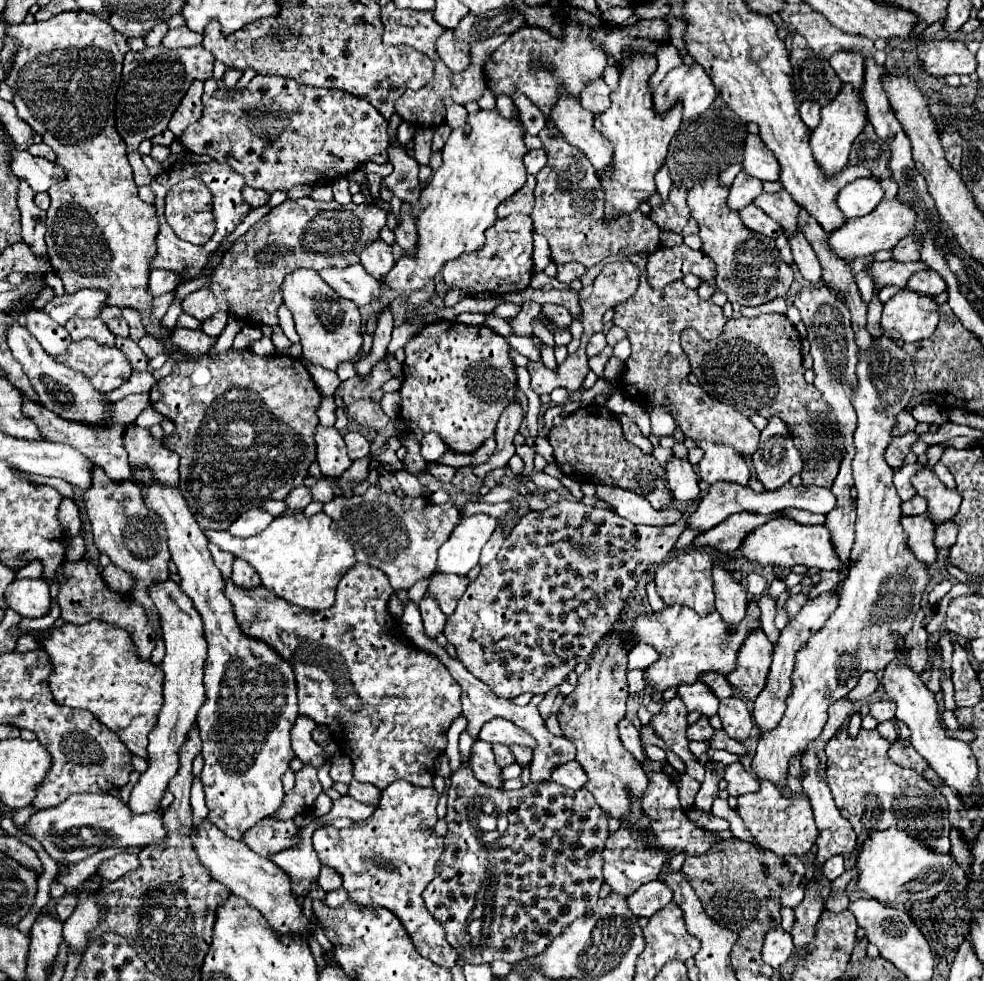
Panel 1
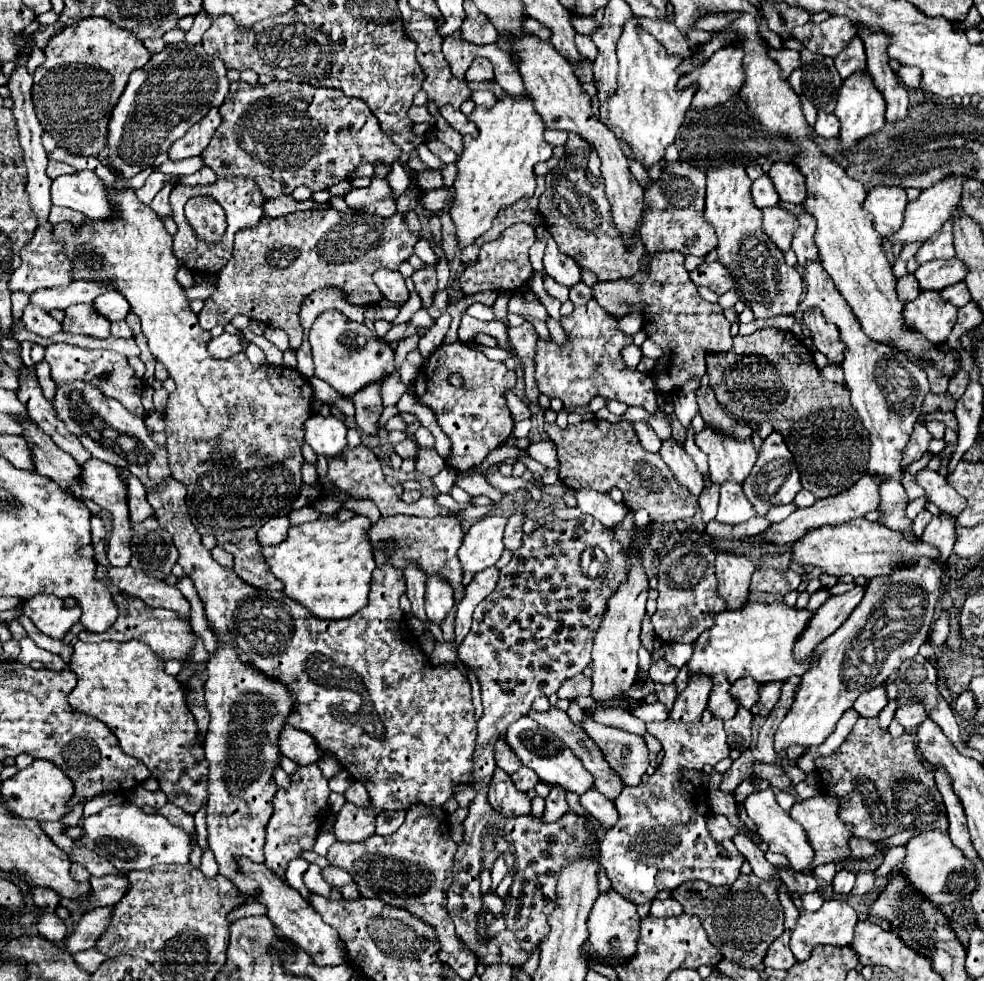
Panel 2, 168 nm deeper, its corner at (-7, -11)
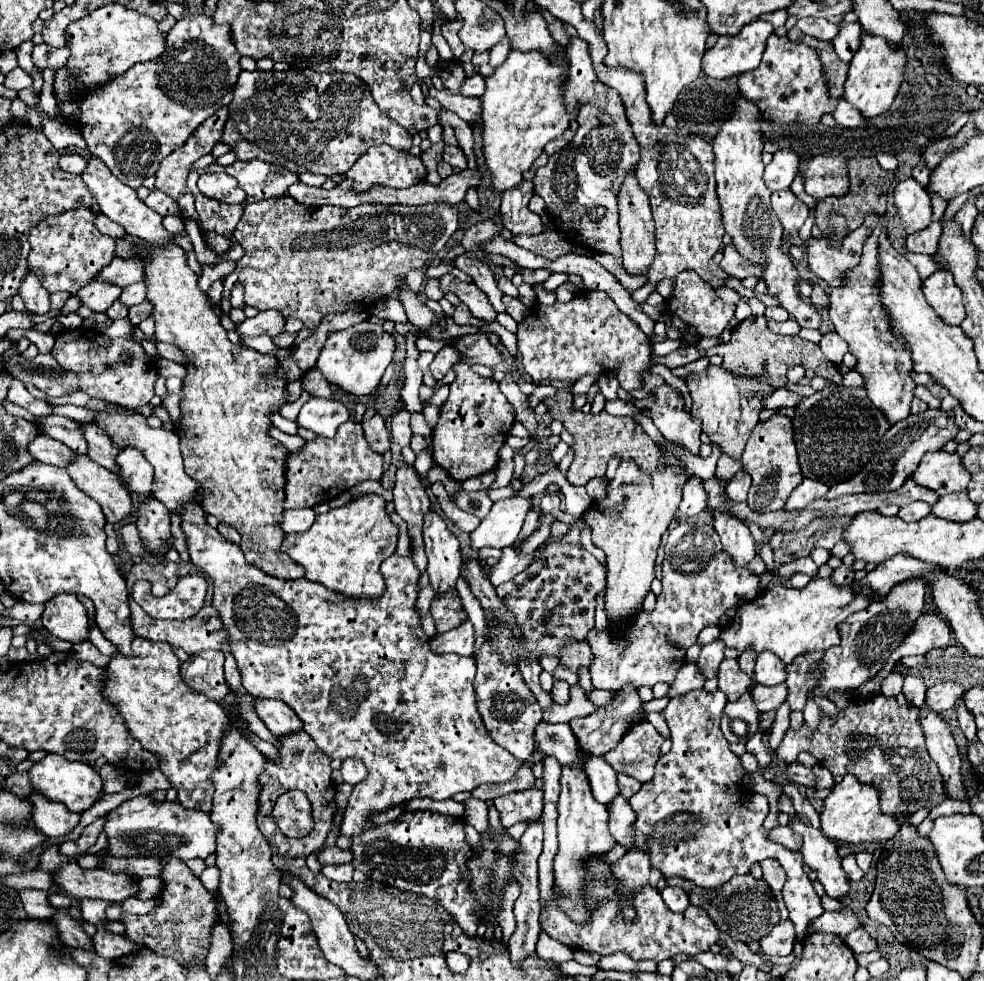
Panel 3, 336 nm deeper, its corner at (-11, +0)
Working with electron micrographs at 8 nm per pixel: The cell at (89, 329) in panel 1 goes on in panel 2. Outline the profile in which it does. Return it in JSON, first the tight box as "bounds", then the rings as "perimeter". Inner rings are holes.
{"bounds":[63,304,109,338],"perimeter":[[[75,304],[65,310],[63,330],[69,334],[87,334],[95,338],[109,336],[109,320],[95,312],[93,304]]]}

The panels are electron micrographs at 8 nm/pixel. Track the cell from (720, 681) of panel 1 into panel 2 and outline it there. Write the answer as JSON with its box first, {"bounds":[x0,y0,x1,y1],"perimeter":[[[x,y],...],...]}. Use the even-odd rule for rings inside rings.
{"bounds":[731,676,759,708],"perimeter":[[[751,676],[733,682],[731,686],[731,694],[737,698],[739,706],[751,708],[757,700],[759,700],[759,684],[755,680],[751,680]]]}

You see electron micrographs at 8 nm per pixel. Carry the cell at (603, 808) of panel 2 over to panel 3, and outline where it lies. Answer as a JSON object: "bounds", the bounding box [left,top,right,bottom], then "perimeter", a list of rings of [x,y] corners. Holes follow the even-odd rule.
{"bounds":[609,795,635,847],"perimeter":[[[617,795],[609,805],[609,831],[615,837],[615,841],[623,847],[631,845],[631,825],[635,821],[635,813],[629,807],[629,801],[621,795]]]}

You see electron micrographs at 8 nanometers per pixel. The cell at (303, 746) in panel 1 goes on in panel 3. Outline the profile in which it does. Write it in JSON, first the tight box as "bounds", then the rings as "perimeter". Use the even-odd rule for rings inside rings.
{"bounds":[255,699,303,737],"perimeter":[[[257,699],[255,701],[255,711],[257,711],[259,719],[267,725],[267,729],[277,737],[297,733],[297,731],[303,729],[295,711],[291,711],[279,699]]]}

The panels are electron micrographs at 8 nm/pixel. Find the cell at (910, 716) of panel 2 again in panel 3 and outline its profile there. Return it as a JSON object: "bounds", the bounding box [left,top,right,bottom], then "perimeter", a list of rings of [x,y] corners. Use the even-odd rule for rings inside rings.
{"bounds":[923,683,963,711],"perimeter":[[[937,683],[927,689],[923,705],[931,711],[945,711],[955,707],[955,703],[963,697],[963,687],[959,683]]]}

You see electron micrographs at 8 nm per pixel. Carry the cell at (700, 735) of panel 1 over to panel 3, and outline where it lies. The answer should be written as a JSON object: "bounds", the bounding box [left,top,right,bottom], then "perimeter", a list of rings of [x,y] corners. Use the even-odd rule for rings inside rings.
{"bounds":[629,689,823,941],"perimeter":[[[697,689],[671,699],[661,711],[669,725],[673,745],[671,751],[657,761],[653,779],[643,783],[629,799],[635,811],[631,849],[647,851],[651,867],[663,877],[689,879],[699,887],[721,887],[735,873],[747,873],[753,863],[775,857],[787,871],[783,901],[803,941],[807,935],[807,921],[823,913],[821,897],[803,871],[803,855],[767,841],[763,829],[763,821],[769,813],[767,797],[751,793],[751,803],[741,803],[745,793],[741,775],[745,769],[731,753],[719,727],[725,703],[727,697],[723,697],[723,693]]]}

